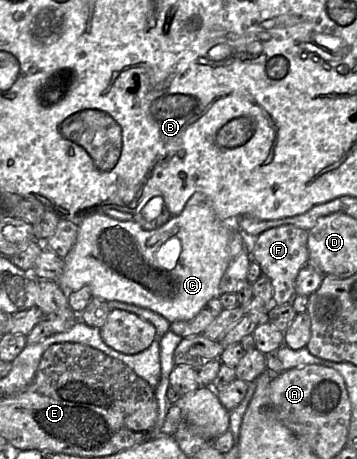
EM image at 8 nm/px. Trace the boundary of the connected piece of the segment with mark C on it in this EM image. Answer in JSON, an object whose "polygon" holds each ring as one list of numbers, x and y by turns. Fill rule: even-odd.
{"polygon":[[195,193,182,212,172,216,163,226,146,230,135,221,119,221,100,213,91,213,78,221,76,242,64,260,64,271,56,282,66,292,88,288,92,296,104,301,116,300,149,309,170,323,190,320,215,297,219,297,219,284,233,260,230,246,232,222,223,222,213,212,208,198]]}

